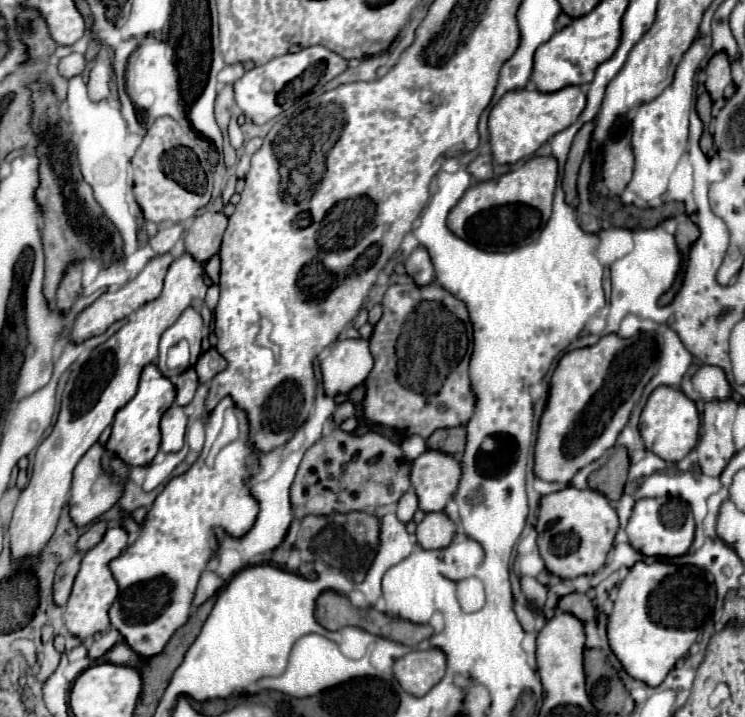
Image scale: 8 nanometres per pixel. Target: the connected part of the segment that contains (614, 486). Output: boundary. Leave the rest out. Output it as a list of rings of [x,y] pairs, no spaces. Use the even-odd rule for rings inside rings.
[[[623,446],[615,448],[609,462],[589,476],[589,488],[601,492],[609,500],[619,500],[627,480],[627,466],[629,466],[627,450]]]

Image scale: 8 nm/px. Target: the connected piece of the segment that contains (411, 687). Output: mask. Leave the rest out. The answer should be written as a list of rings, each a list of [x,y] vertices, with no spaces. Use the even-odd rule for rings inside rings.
[[[431,648],[431,650],[413,650],[409,652],[407,656],[399,658],[395,664],[393,664],[393,674],[395,678],[399,680],[401,688],[411,694],[411,696],[425,696],[445,674],[445,654],[437,648]]]

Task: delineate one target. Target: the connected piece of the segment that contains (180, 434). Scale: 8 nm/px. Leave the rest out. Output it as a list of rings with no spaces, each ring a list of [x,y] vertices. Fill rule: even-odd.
[[[173,404],[161,418],[161,450],[163,452],[177,452],[183,448],[187,416],[185,410]]]

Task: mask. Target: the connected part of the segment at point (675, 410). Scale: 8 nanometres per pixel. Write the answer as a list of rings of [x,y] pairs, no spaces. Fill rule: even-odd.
[[[659,386],[649,396],[641,420],[639,430],[645,442],[645,448],[655,452],[667,462],[679,462],[683,460],[699,440],[699,410],[691,398],[687,398],[679,388],[673,386]]]

